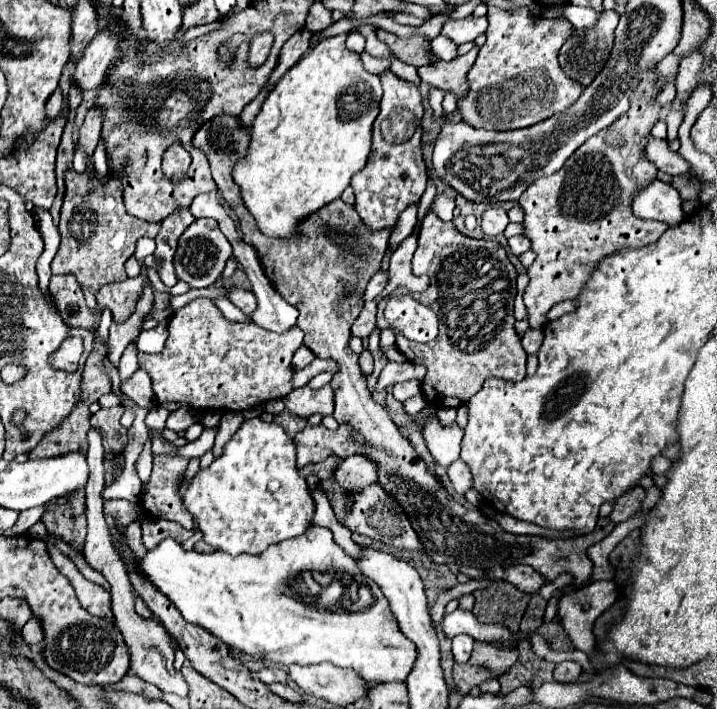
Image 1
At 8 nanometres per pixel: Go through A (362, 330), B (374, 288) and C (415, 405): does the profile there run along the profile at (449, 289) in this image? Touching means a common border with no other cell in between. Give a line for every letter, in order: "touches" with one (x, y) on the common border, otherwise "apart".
A: apart
B: apart
C: touches (424, 398)

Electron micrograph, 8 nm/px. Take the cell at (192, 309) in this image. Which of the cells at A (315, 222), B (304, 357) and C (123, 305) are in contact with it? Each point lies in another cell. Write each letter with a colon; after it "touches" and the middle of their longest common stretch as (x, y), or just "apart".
A: touches (303, 333)
B: touches (292, 358)
C: apart

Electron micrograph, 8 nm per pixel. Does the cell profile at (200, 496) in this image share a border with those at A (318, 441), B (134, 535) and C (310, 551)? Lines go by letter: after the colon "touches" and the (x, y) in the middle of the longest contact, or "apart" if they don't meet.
A: touches (295, 452)
B: apart
C: touches (261, 551)

